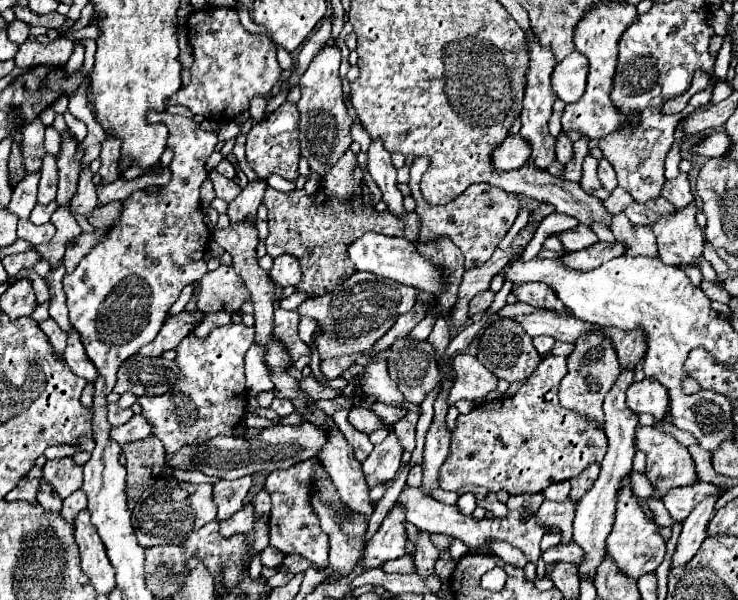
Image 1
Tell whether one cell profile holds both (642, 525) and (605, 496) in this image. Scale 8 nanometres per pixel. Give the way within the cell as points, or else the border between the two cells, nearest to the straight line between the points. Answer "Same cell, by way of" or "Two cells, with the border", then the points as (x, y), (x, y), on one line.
Two cells, with the border (606, 553), (606, 539), (607, 536), (611, 533), (611, 530), (613, 529), (618, 493), (621, 491), (622, 481), (626, 479), (628, 475), (630, 475)

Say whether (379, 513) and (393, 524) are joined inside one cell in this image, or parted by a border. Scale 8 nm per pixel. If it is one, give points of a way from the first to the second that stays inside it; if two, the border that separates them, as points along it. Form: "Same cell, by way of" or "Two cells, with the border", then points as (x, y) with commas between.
Two cells, with the border (366, 543), (377, 533), (383, 520), (385, 520), (391, 508), (395, 505)

